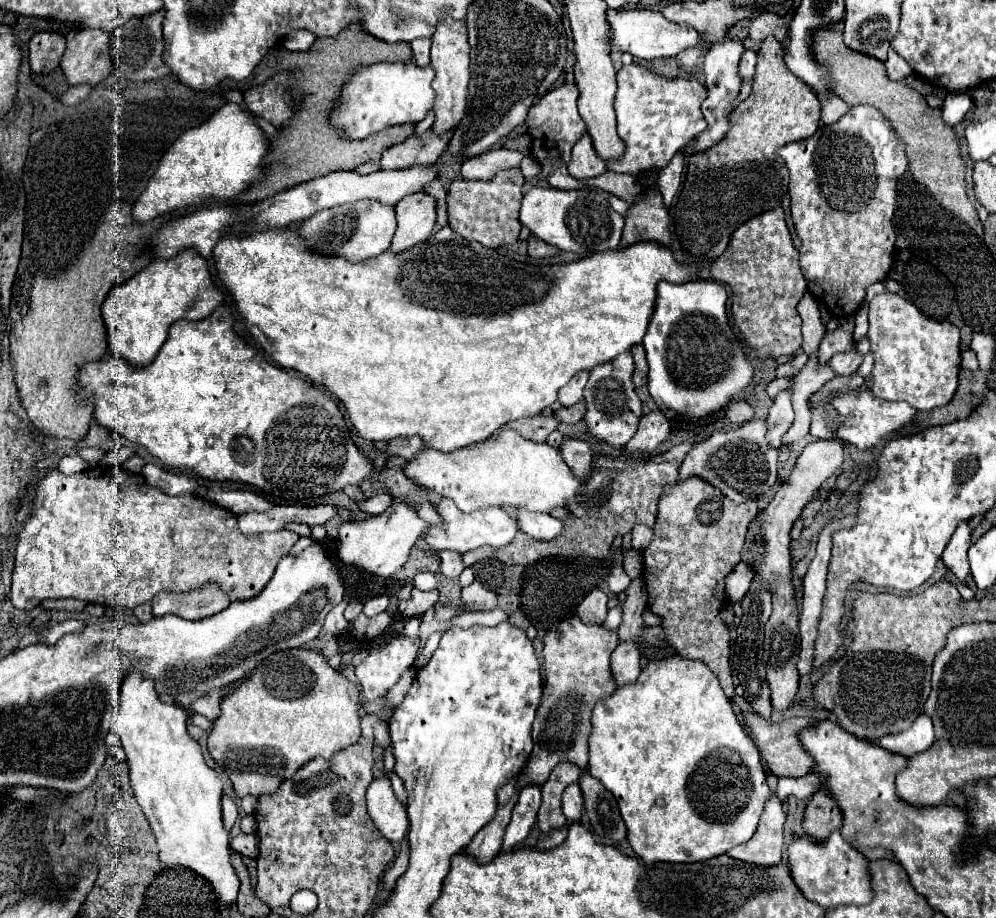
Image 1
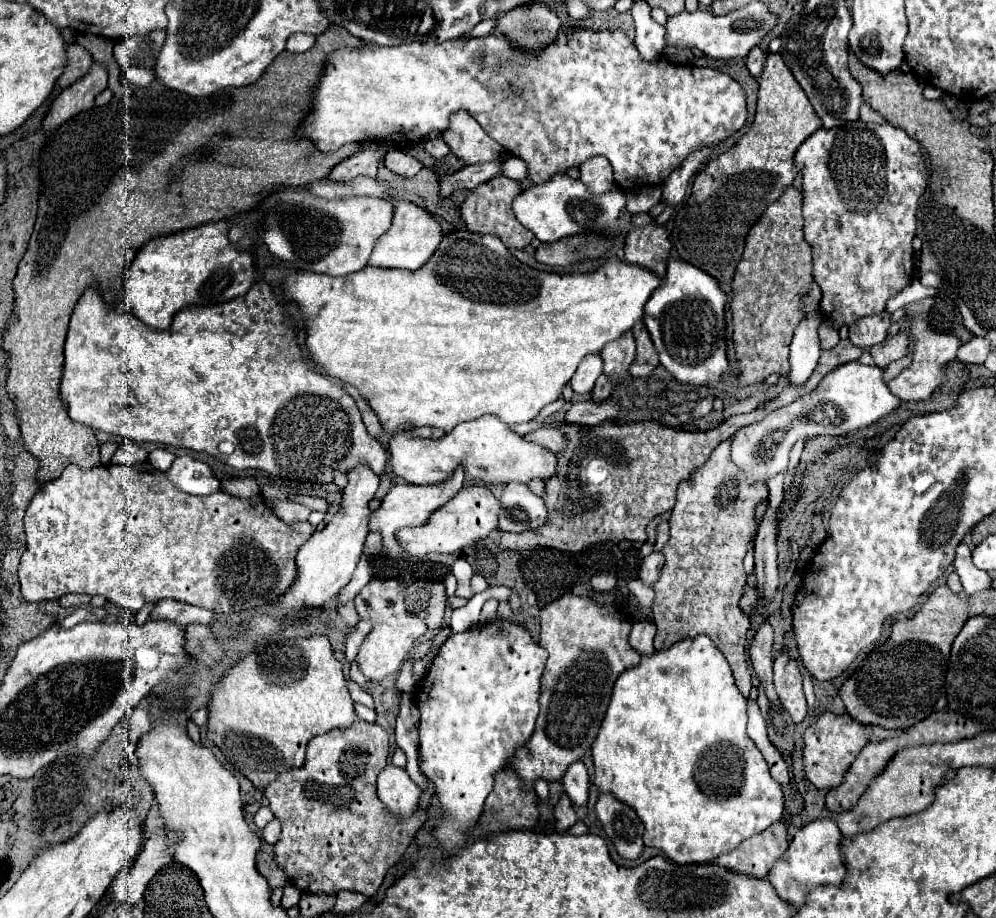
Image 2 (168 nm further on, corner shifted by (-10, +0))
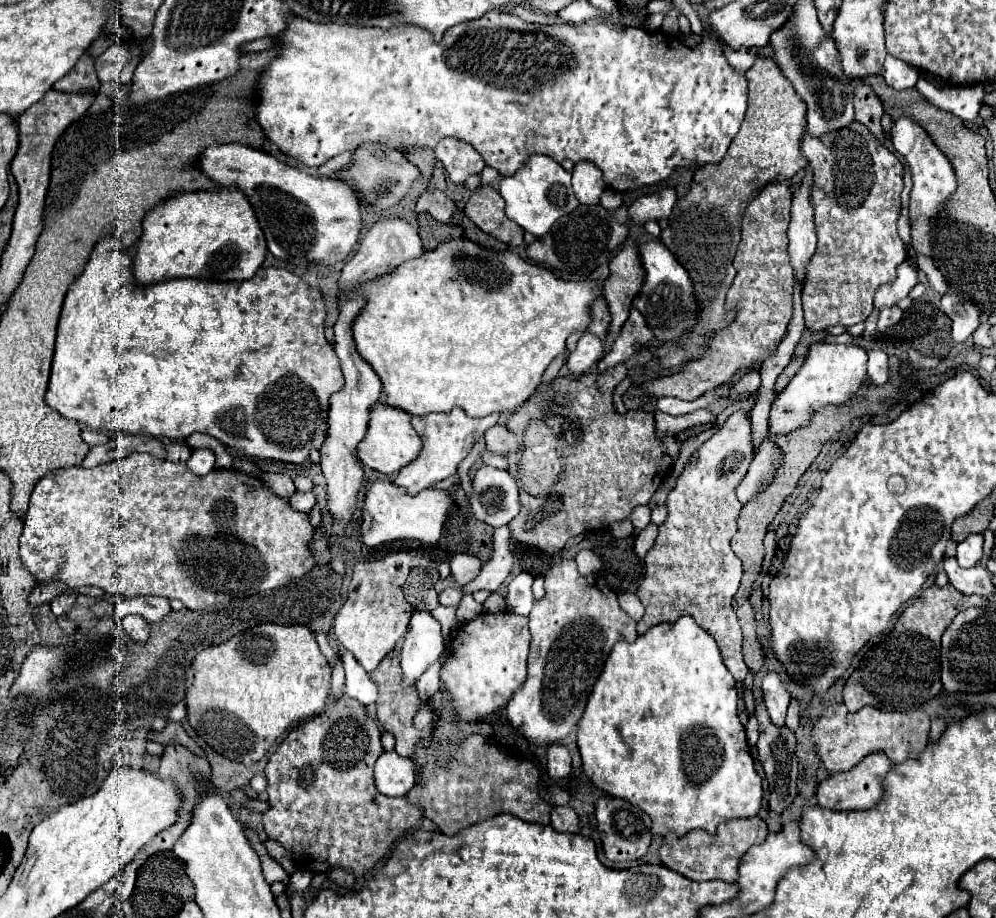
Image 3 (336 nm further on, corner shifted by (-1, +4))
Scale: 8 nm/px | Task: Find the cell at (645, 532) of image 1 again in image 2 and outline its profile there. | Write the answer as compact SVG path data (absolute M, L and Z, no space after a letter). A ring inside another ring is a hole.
M663 520L657 528L657 540L655 540L655 550L661 550L665 546L665 542L669 540L669 522Z

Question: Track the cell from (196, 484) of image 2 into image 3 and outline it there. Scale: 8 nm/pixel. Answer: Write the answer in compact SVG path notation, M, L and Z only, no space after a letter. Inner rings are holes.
M192 450L192 456L188 458L186 466L196 476L204 476L206 472L214 470L214 454L208 450Z

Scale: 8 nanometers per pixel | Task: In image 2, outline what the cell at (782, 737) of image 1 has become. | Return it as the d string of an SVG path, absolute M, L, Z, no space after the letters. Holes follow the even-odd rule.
M825 712L815 724L811 724L805 732L805 750L803 750L803 766L807 778L817 788L835 788L843 782L845 772L851 768L853 760L859 752L871 742L871 732L865 724L857 724L847 714Z

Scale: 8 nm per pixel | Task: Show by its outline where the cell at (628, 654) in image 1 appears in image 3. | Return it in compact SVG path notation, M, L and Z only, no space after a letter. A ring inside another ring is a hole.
M620 594L618 600L620 600L622 610L624 610L632 620L636 620L636 622L642 620L644 608L642 608L642 602L636 598L636 594Z

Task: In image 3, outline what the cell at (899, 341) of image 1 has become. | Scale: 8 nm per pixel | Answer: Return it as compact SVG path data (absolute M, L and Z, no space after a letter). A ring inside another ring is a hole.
M874 348L867 351L868 355L868 374L872 384L882 386L890 378L890 364L888 364L888 355L881 349Z

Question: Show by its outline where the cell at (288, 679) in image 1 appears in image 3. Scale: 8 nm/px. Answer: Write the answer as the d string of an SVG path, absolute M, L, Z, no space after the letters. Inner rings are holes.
M262 624L198 652L192 666L186 670L188 722L196 734L228 760L252 766L260 762L276 740L294 724L322 714L330 702L332 668L320 652L314 636L316 634L308 626Z

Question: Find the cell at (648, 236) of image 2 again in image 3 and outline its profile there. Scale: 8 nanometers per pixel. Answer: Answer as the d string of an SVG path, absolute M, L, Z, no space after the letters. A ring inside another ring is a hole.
M634 242L634 244L624 246L624 250L620 250L612 258L610 276L606 278L606 284L602 290L602 294L610 306L610 314L612 314L610 336L606 336L606 340L604 340L604 352L610 350L614 338L618 336L622 324L626 322L632 300L640 292L644 280L646 280L646 272L644 272L642 260L640 260L638 244Z

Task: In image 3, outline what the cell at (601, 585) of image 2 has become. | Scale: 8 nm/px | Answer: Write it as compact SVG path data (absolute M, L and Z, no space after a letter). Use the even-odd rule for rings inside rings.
M580 550L576 554L576 564L578 564L580 574L598 574L602 568L598 556L592 550Z

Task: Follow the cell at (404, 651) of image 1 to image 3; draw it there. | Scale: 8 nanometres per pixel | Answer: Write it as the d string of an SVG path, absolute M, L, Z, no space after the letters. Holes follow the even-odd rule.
M406 552L388 554L382 560L358 562L348 588L348 600L338 610L334 620L334 634L338 642L354 654L358 664L372 672L382 658L396 648L396 642L408 632L414 608L404 600L402 586L410 572L410 556Z

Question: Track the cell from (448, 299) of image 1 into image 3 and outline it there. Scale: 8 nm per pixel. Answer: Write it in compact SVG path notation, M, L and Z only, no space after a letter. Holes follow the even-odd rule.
M458 238L458 240L448 240L440 242L434 250L424 252L418 260L414 262L404 262L396 266L392 272L378 276L374 280L368 280L356 288L358 294L366 296L366 308L360 310L356 320L352 322L352 336L356 342L356 350L362 356L364 362L372 366L372 370L380 376L384 384L384 402L388 406L400 408L412 416L426 416L430 412L442 412L448 414L454 404L460 406L468 416L488 416L494 412L512 412L524 402L528 402L544 374L544 370L550 366L550 362L560 356L566 350L566 340L574 332L586 332L590 322L592 322L592 304L600 298L602 294L604 280L586 280L586 282L568 282L562 278L556 278L552 272L534 266L520 256L516 256L510 250L492 250L484 248L468 238Z

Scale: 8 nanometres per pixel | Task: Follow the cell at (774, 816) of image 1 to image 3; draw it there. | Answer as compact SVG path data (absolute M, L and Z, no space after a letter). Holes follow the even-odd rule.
M762 818L754 820L732 820L730 824L722 824L718 828L718 836L702 836L702 832L690 832L690 836L666 836L660 846L662 862L682 876L690 880L724 880L736 882L738 880L738 866L740 858L756 844L762 844L768 838L770 830Z

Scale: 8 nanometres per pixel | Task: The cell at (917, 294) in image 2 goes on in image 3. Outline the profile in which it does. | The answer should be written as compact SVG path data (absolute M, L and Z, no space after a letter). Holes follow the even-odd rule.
M946 294L940 300L940 308L952 320L954 342L964 342L966 338L970 338L980 324L978 322L978 318L980 318L978 308L972 302L968 302L964 296Z

